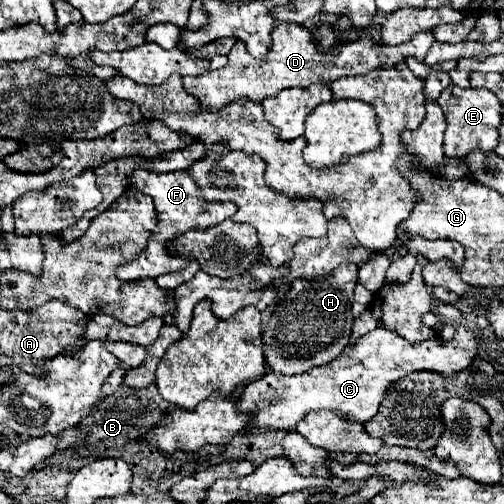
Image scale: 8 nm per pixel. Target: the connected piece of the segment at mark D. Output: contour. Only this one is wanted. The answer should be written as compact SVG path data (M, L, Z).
M277 22L271 35L273 40L271 50L261 58L251 56L245 44L237 40L231 50L231 60L225 68L215 72L205 72L205 76L199 78L191 78L191 76L183 78L187 92L189 94L193 92L193 96L199 98L203 108L215 112L225 104L237 100L239 96L247 96L253 102L261 102L269 96L277 96L283 88L293 88L293 86L305 88L309 84L319 84L319 82L329 84L333 80L339 80L341 76L361 76L377 68L391 68L395 66L395 62L405 60L401 48L383 46L373 42L371 38L359 38L343 46L337 46L327 54L321 54L309 30L291 22Z

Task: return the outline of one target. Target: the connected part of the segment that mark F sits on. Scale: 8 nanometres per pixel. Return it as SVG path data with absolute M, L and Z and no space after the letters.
M139 168L139 170L135 170L131 174L131 186L137 188L139 192L143 192L143 194L149 194L153 198L159 220L187 220L187 222L191 220L191 224L203 222L205 228L209 228L209 226L215 226L215 224L231 218L237 212L235 204L207 202L201 196L195 180L185 170L169 172L169 174L157 174L157 172L149 172L149 170Z

